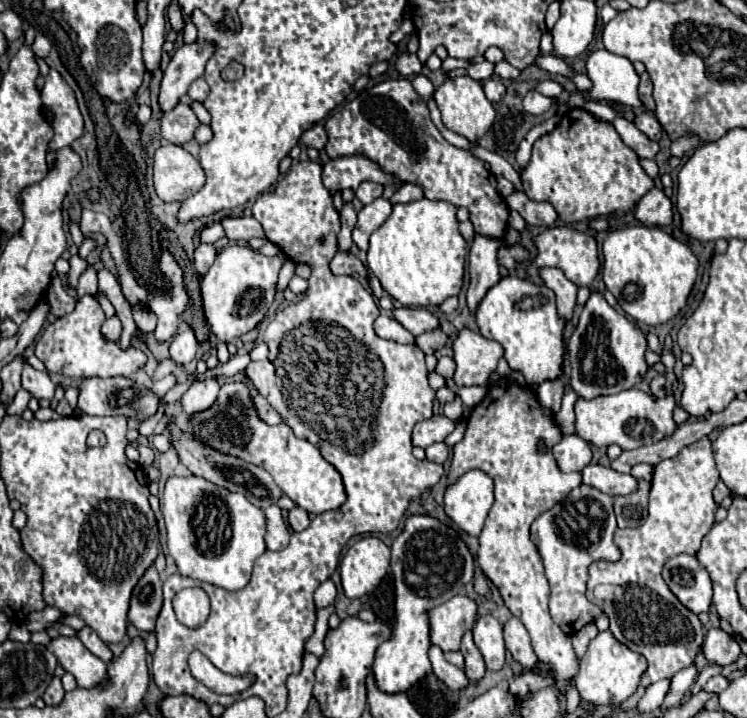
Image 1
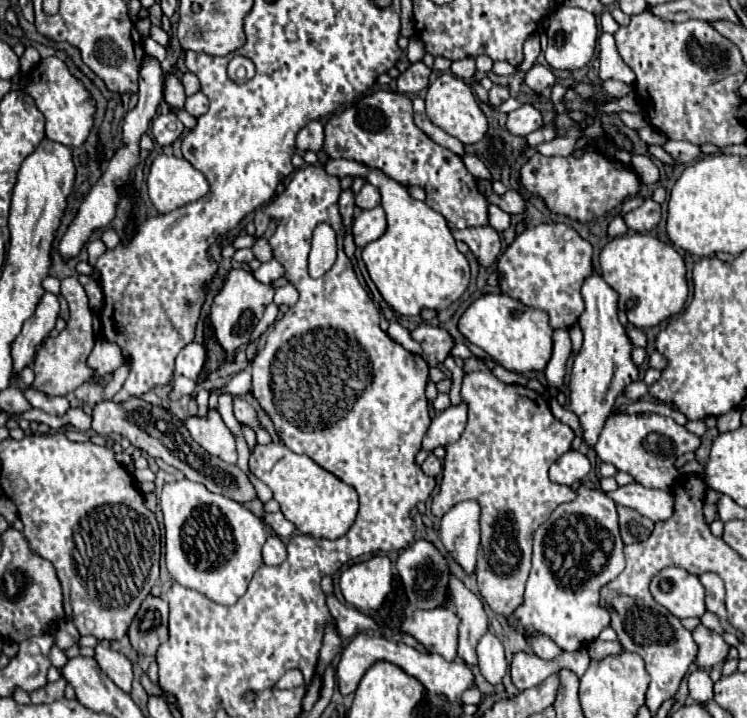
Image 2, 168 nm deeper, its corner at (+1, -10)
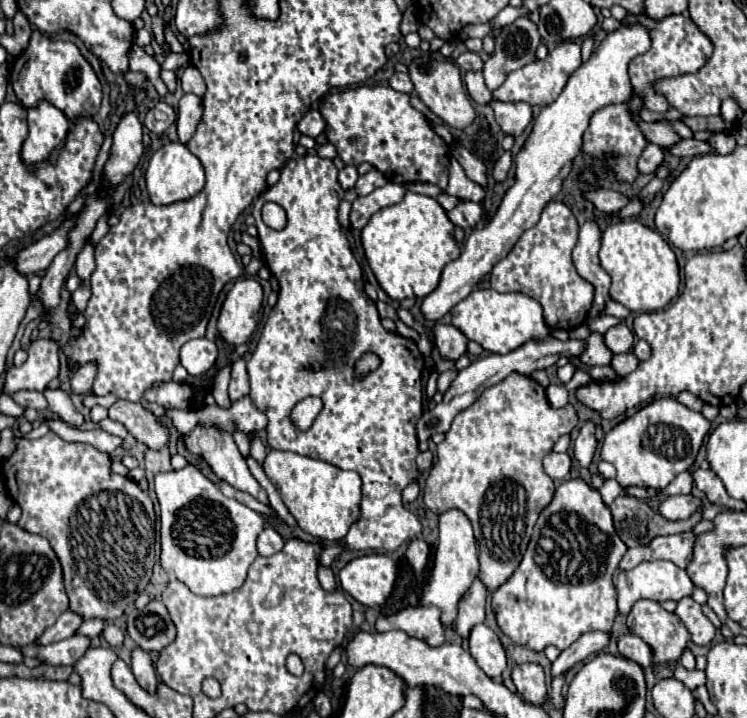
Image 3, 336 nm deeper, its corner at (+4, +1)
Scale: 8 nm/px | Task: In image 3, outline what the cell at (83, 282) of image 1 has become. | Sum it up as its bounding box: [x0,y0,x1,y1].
[89,214,109,244]

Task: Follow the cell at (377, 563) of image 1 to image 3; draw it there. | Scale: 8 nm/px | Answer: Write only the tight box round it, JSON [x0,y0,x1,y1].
[339,554,395,606]

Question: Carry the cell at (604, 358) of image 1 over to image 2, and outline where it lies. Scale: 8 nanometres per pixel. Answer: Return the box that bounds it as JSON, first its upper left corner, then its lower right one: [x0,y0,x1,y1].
[570,271,638,449]

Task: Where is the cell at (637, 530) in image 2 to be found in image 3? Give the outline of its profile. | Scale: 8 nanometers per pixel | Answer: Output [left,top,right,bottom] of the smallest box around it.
[611,494,703,546]

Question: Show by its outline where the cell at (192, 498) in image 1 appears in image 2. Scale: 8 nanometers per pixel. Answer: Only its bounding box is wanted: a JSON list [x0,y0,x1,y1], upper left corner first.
[160,477,268,605]

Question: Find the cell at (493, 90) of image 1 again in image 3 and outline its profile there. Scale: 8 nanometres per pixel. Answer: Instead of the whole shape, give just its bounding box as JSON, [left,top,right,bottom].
[483,18,541,90]

